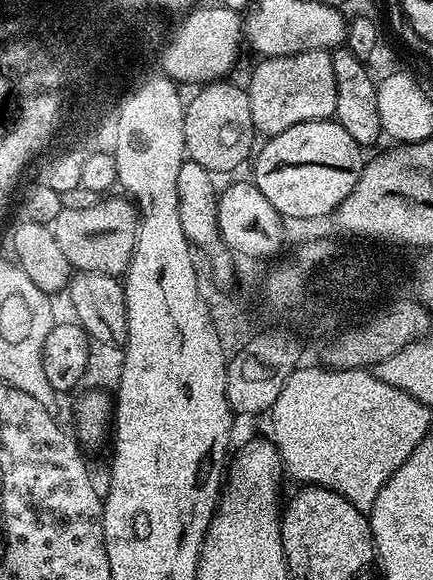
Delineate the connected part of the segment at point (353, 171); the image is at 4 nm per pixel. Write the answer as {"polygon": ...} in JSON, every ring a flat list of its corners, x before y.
{"polygon":[[327,119,325,121,309,121,308,123,296,123,296,127,288,127,288,131,280,131,273,134,269,138,270,141,266,146,257,150,256,156,253,158,252,166,254,165,254,177,252,176,253,184,258,186,258,189,264,195,264,199,268,199,268,203,272,203,272,207,276,207,276,211,282,214,283,218,290,217,326,217,329,218,334,210,338,208,340,203,344,203,344,199,348,199,348,195,352,191,352,187,356,187,356,183,362,174,362,166,364,164,363,146,356,143,356,139,352,139,352,135,348,135,348,131,344,131,344,127,337,119]]}

